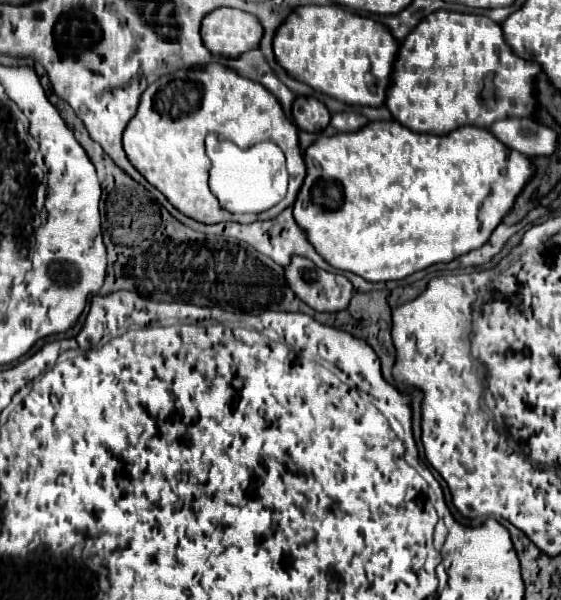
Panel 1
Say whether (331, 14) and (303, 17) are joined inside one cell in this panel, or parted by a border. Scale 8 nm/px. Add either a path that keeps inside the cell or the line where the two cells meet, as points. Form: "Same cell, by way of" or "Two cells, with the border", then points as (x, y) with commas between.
Same cell, by way of (317, 9)

